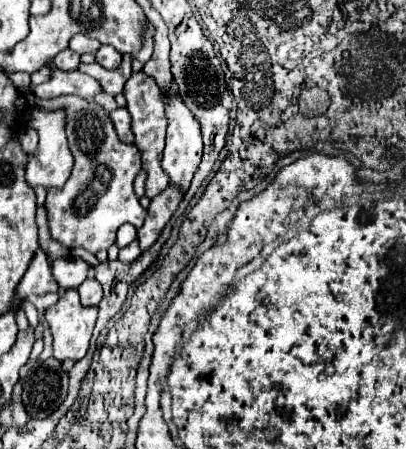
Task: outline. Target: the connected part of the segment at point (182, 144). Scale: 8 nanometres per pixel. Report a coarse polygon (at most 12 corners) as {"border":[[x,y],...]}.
{"border":[[170,89],[164,171],[188,191],[200,165],[200,123]]}

